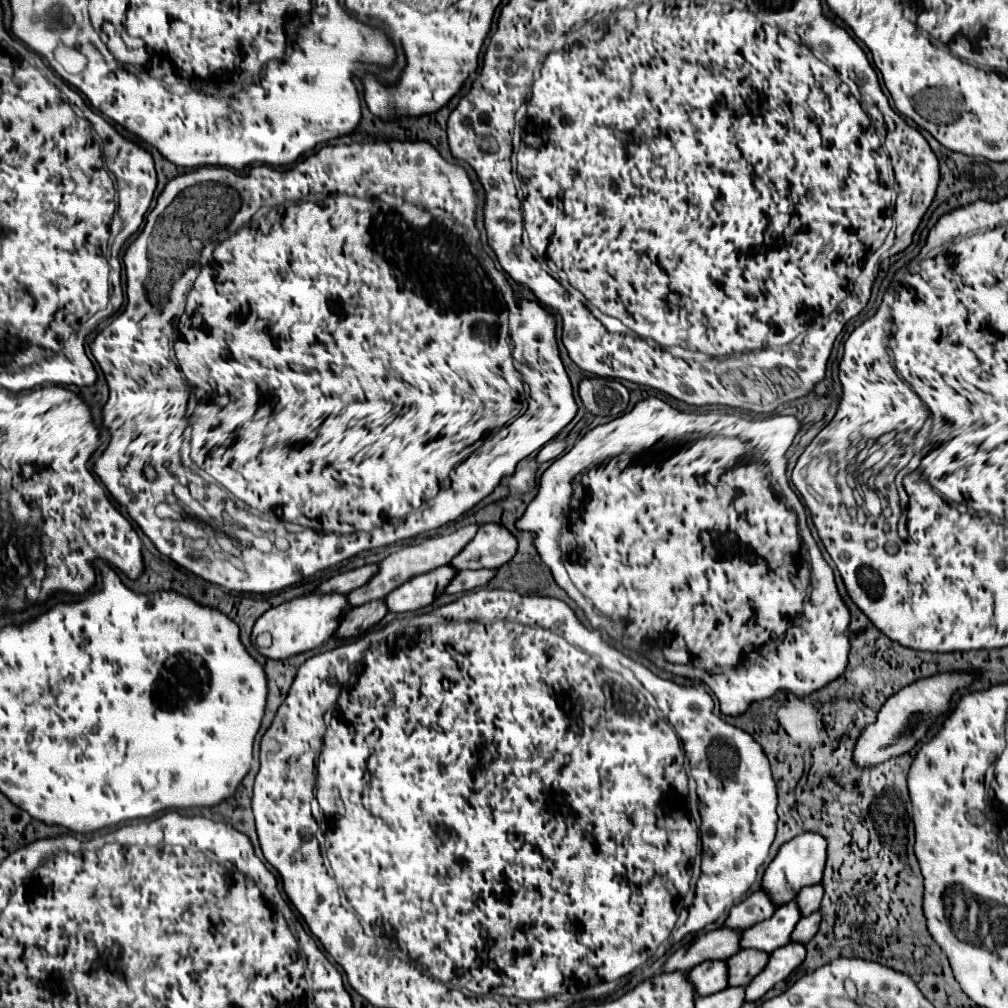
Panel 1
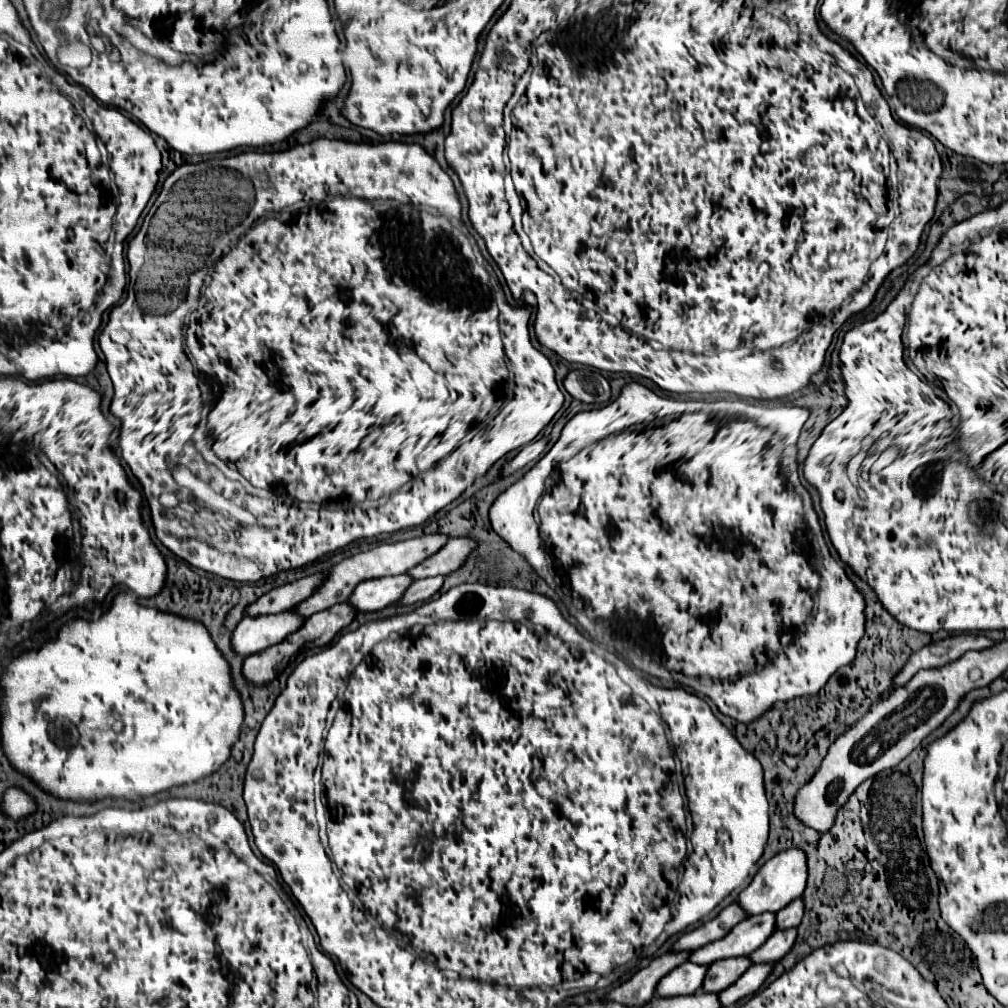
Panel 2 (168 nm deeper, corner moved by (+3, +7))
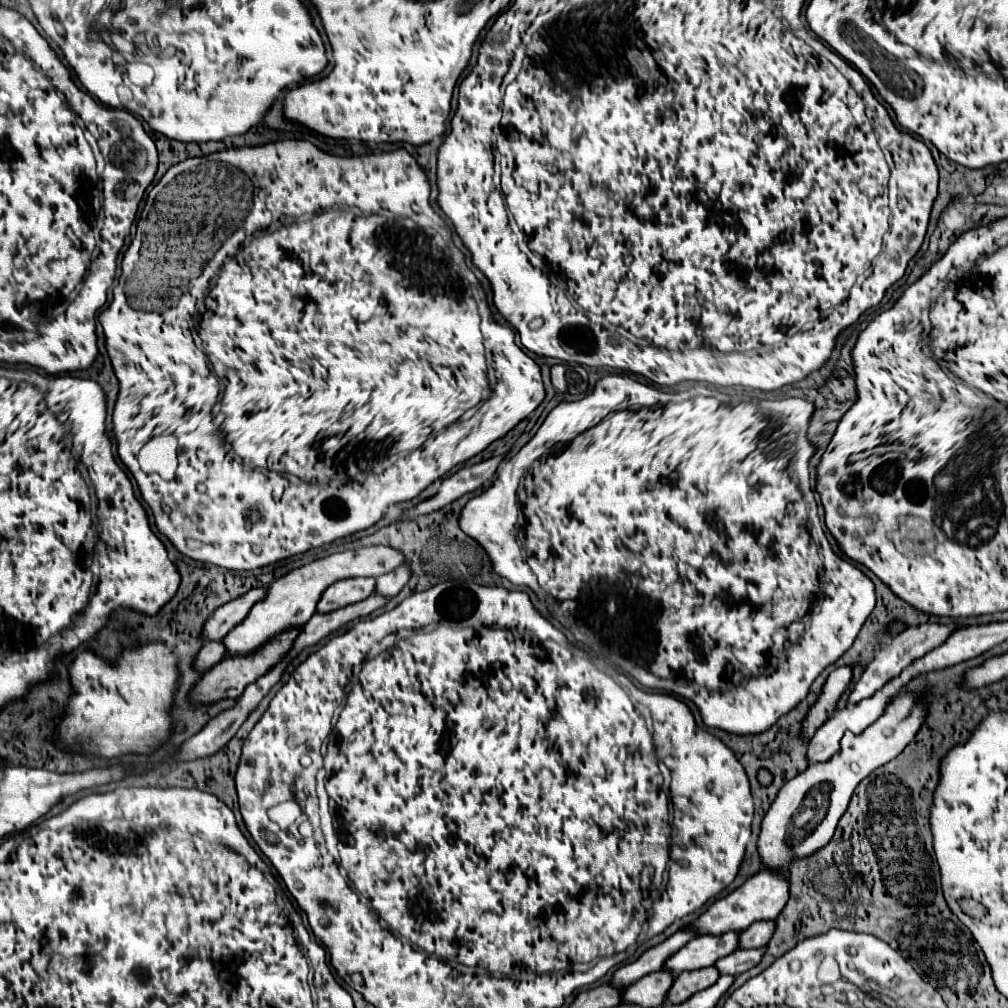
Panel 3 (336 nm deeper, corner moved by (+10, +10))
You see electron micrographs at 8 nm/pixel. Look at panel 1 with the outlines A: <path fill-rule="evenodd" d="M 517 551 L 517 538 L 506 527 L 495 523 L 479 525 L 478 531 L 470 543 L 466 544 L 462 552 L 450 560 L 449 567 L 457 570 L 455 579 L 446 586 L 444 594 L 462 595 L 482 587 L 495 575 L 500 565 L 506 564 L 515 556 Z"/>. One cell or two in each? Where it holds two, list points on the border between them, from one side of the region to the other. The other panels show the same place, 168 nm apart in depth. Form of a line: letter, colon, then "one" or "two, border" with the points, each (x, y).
A: two, border (494, 570), (481, 568), (457, 572)

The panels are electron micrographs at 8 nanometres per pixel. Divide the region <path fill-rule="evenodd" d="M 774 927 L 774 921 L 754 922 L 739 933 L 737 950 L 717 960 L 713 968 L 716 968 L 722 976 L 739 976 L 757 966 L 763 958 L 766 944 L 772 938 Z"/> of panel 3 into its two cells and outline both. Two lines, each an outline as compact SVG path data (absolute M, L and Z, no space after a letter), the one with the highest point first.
M774 921L754 922L749 928L739 933L737 939L738 950L765 948L772 938Z
M765 948L750 950L734 950L729 956L717 960L713 968L722 976L739 976L740 974L757 966L763 958Z

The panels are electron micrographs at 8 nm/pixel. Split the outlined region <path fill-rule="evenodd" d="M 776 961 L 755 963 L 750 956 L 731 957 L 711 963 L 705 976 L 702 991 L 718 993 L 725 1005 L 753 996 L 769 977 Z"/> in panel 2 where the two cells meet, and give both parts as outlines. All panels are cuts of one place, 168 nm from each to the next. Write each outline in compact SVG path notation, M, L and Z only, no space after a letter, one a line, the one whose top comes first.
M750 956L731 957L711 963L708 965L709 969L705 976L702 991L719 993L722 989L727 989L752 964L753 961L751 961Z
M776 961L752 964L735 983L718 993L721 1003L724 1006L733 1005L744 997L748 998L760 991L761 985L764 984L769 974L772 973L775 964Z

